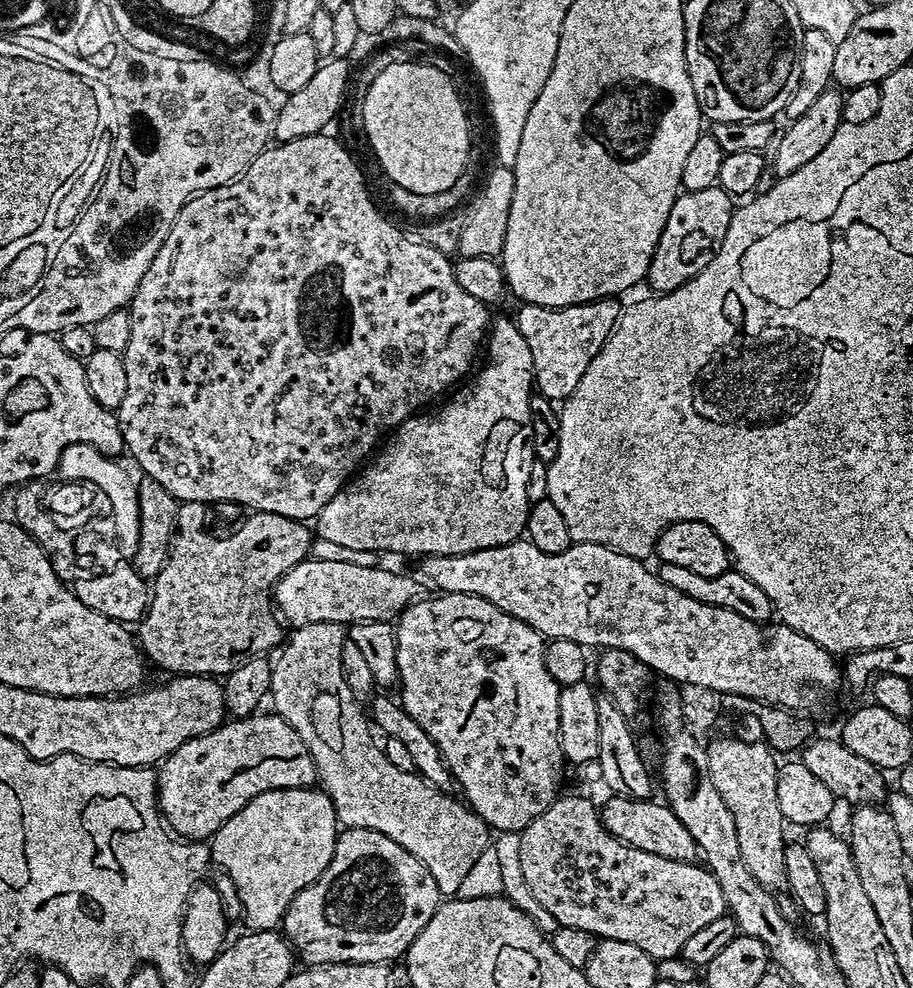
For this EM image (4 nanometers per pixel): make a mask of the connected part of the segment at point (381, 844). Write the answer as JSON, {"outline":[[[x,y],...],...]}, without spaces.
{"outline":[[[344,828],[336,837],[336,849],[330,866],[310,886],[306,886],[290,902],[284,912],[282,935],[305,965],[324,963],[378,963],[387,965],[405,955],[418,934],[434,918],[442,897],[434,874],[398,842],[378,834],[378,830]]]}

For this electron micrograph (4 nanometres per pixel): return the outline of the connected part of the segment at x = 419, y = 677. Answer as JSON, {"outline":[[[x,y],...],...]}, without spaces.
{"outline":[[[461,592],[432,594],[429,600],[417,598],[400,613],[395,621],[396,630],[396,675],[398,677],[398,699],[403,704],[406,714],[434,738],[446,766],[450,770],[453,781],[464,791],[463,799],[477,816],[483,818],[489,829],[501,832],[523,832],[527,824],[538,814],[542,814],[551,806],[561,791],[560,779],[564,776],[566,761],[562,754],[560,735],[558,734],[558,698],[561,687],[550,678],[550,670],[546,670],[544,657],[545,637],[534,630],[526,622],[498,610],[486,598],[478,598]]]}

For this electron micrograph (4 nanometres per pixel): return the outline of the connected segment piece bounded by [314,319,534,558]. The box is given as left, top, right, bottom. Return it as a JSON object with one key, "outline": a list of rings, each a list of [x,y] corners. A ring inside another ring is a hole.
{"outline":[[[493,319],[486,337],[488,365],[463,385],[464,392],[453,391],[433,416],[417,414],[402,421],[389,439],[390,446],[378,459],[357,471],[338,490],[338,494],[330,498],[330,502],[322,506],[314,521],[315,535],[336,548],[345,548],[348,554],[397,552],[400,556],[413,558],[438,556],[441,553],[466,554],[469,551],[506,546],[521,539],[525,535],[524,527],[530,507],[526,482],[532,439],[530,398],[534,394],[534,366],[528,366],[532,355],[524,352],[525,346],[522,344],[522,334],[511,319]],[[480,504],[488,504],[488,536],[448,536],[448,532],[474,531],[476,511]]]}

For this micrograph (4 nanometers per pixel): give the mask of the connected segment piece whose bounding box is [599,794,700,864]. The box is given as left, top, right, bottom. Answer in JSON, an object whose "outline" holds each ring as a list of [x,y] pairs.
{"outline":[[[615,794],[607,797],[604,808],[599,809],[600,822],[610,830],[618,839],[628,844],[633,844],[638,850],[646,850],[650,854],[658,854],[658,858],[670,858],[687,864],[697,863],[700,856],[700,848],[690,835],[690,830],[678,822],[674,810],[668,807],[667,803],[659,799],[631,800],[625,796]]]}

